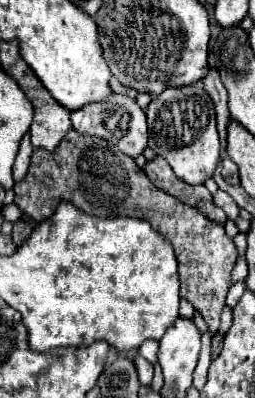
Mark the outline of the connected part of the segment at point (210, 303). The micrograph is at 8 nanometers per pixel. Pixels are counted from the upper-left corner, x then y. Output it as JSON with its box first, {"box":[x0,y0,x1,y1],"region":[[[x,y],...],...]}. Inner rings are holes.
{"box":[16,130,238,332],"region":[[[70,130],[64,142],[54,150],[48,152],[44,148],[34,148],[32,162],[24,180],[16,182],[16,204],[20,210],[32,218],[34,222],[42,222],[50,218],[52,210],[62,202],[68,200],[76,204],[86,214],[94,216],[136,216],[148,220],[158,234],[168,238],[174,244],[176,258],[178,258],[178,272],[180,272],[180,296],[190,300],[196,310],[202,312],[208,328],[218,332],[220,326],[220,312],[226,306],[226,294],[230,284],[230,272],[236,264],[238,252],[232,238],[226,236],[224,226],[208,220],[198,210],[178,202],[164,190],[158,190],[150,184],[144,176],[142,184],[118,182],[112,176],[98,174],[94,168],[100,166],[100,150],[108,144],[102,138],[86,136],[76,130]],[[180,204],[180,206],[178,206]]]}

